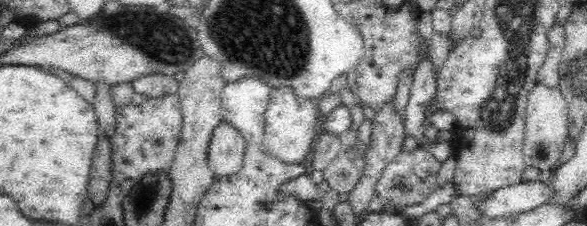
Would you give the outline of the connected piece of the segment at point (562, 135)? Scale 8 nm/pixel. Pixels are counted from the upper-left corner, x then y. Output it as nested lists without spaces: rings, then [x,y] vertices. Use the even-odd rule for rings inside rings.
[[[537,83],[528,94],[524,130],[524,159],[526,165],[549,170],[559,158],[568,140],[568,106],[558,85],[548,87]]]

